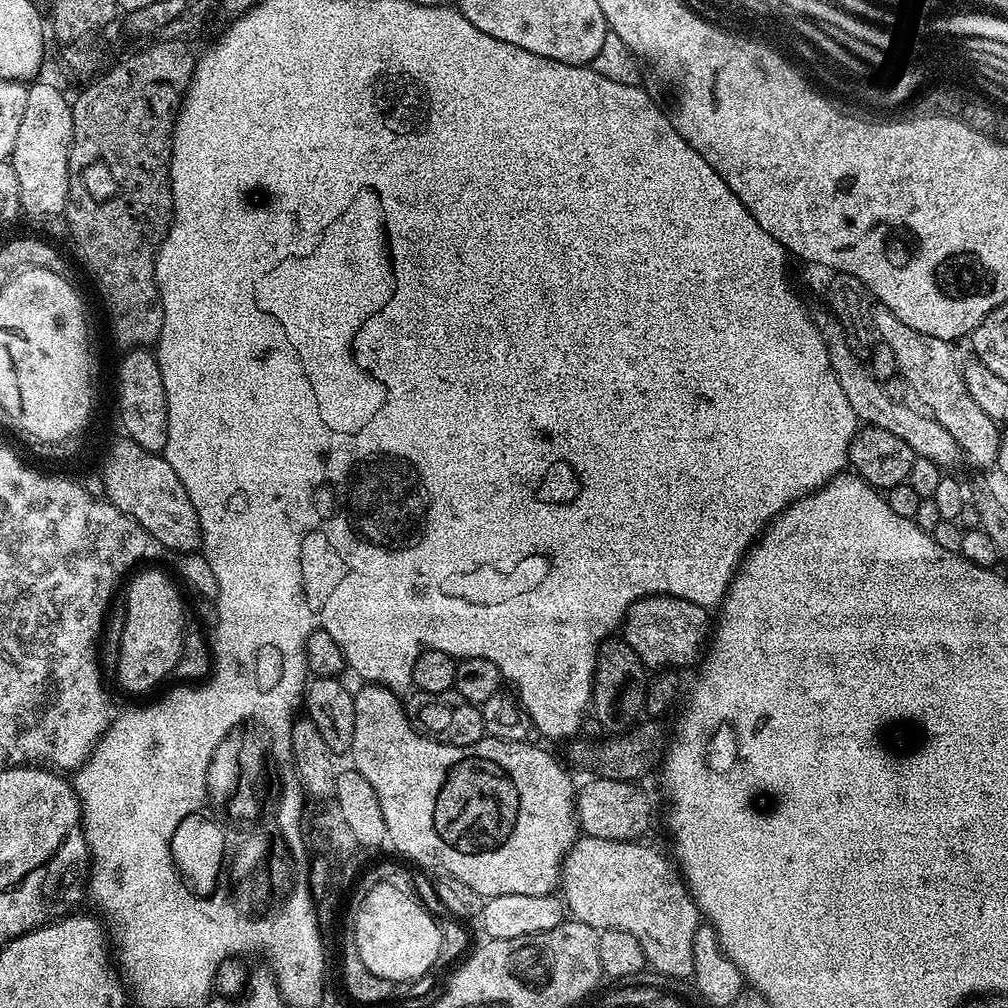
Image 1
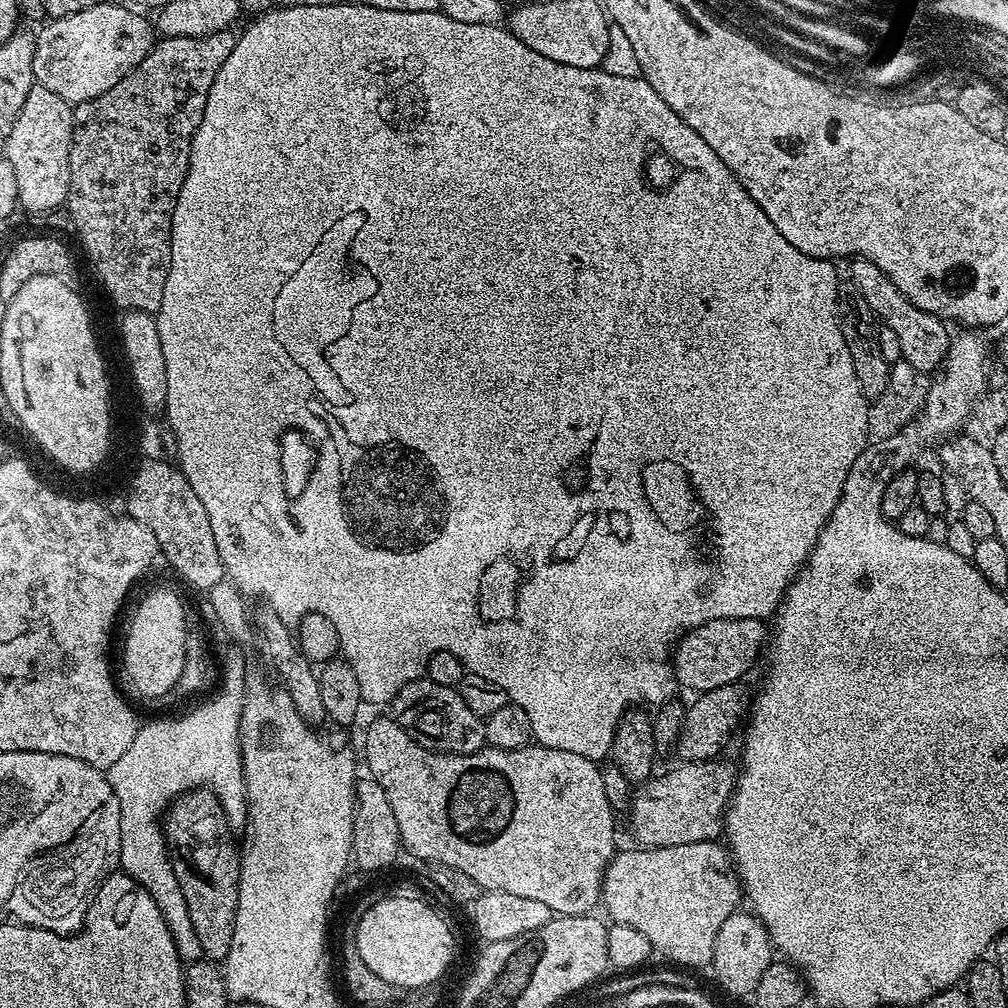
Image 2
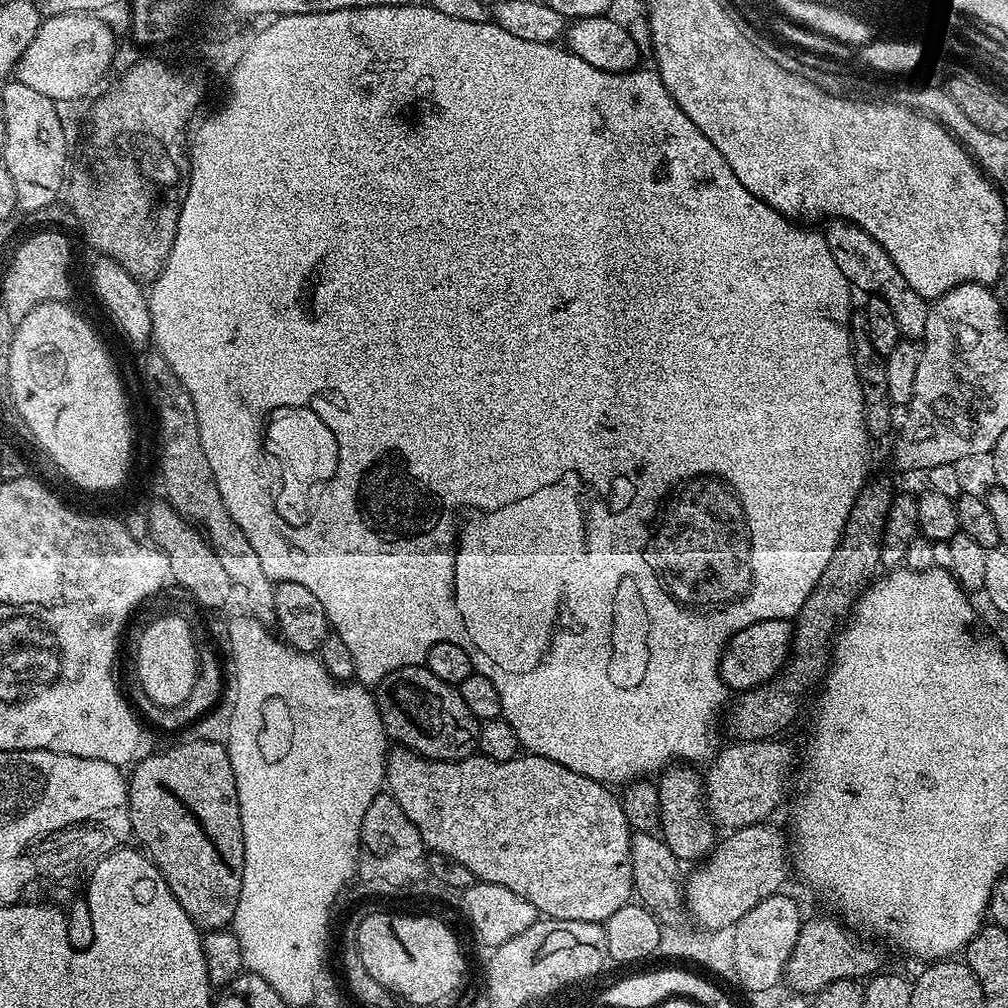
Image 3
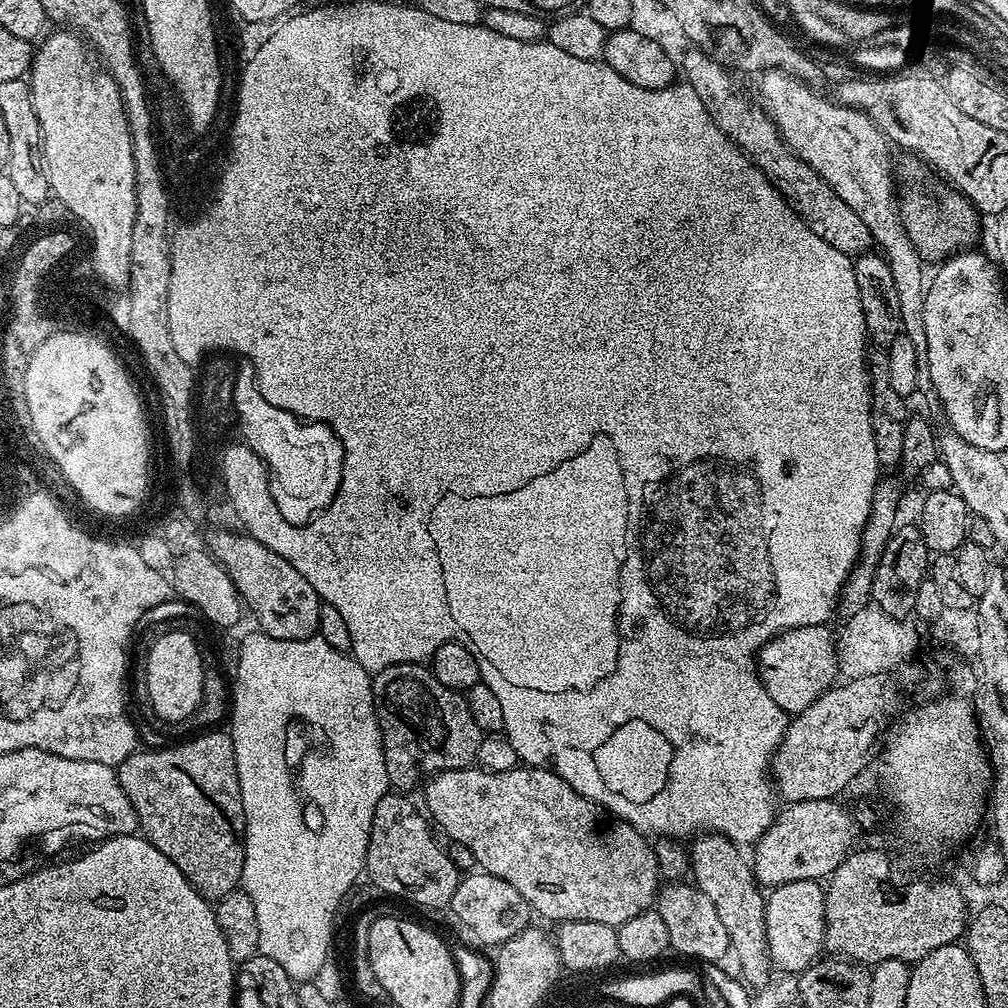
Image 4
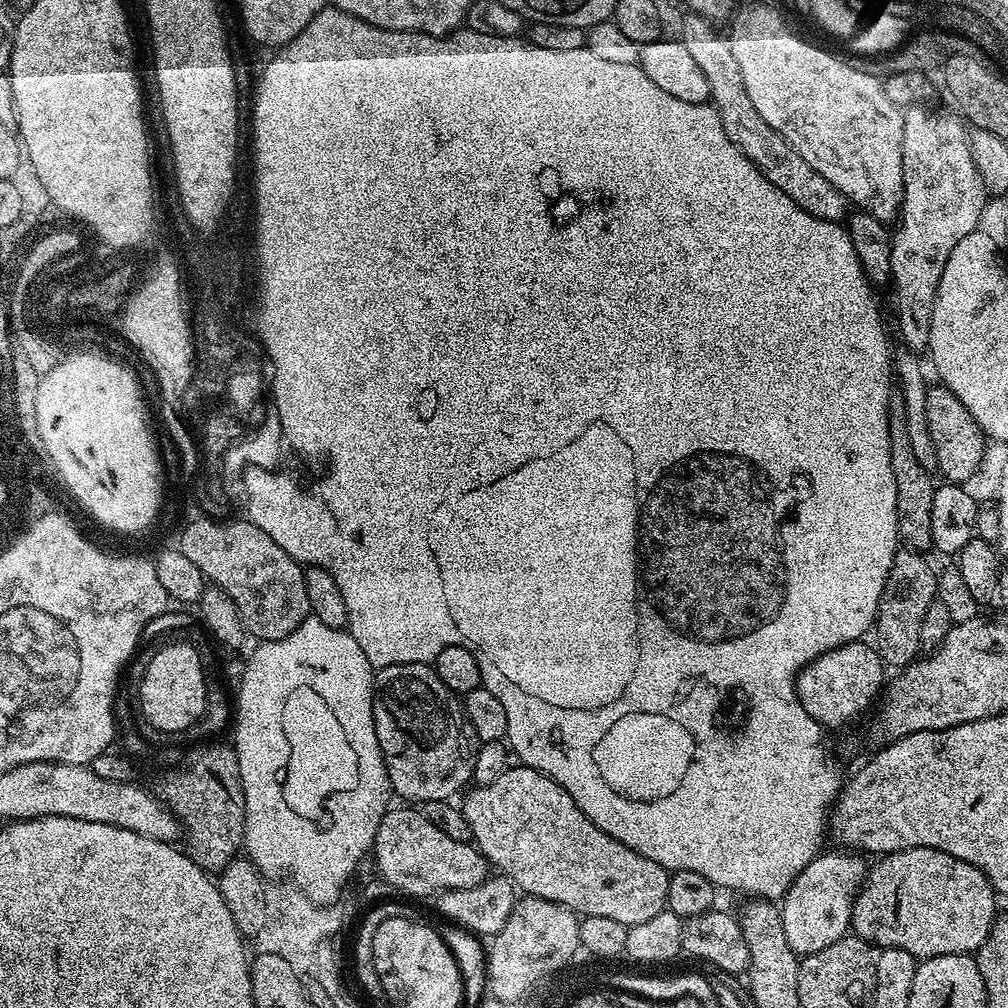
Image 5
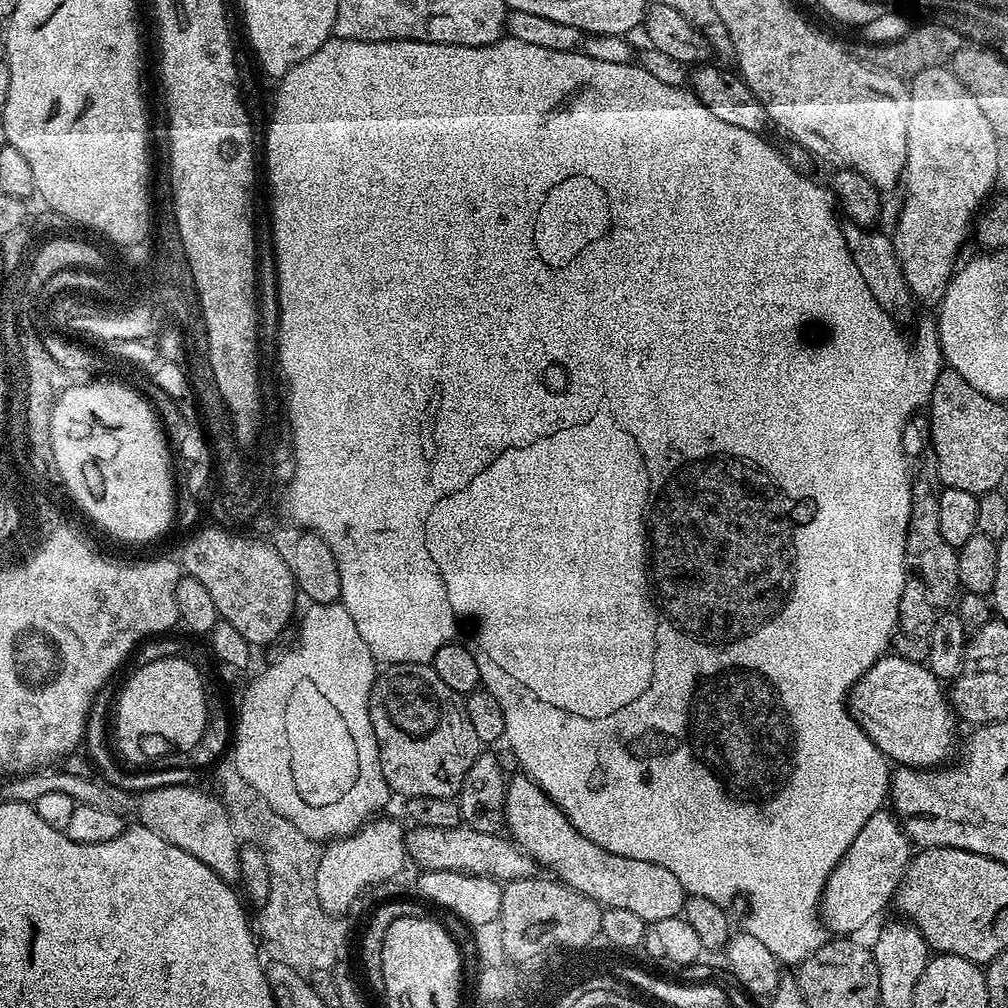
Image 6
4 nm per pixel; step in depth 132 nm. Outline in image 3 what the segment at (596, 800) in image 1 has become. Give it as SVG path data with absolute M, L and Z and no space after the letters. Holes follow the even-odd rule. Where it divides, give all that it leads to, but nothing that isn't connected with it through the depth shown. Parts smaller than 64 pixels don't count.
M783 739L750 740L732 742L729 748L724 747L716 754L712 769L708 772L708 788L706 784L706 807L715 823L724 830L751 828L759 825L784 800L784 791L788 788L788 779L793 779L792 748L783 744Z

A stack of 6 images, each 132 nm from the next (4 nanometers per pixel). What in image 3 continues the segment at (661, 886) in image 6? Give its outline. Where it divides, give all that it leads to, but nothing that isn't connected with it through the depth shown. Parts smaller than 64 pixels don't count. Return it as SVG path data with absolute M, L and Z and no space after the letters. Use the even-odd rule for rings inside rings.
M396 746L388 753L388 766L386 769L387 791L396 799L398 806L414 822L418 834L422 834L425 845L433 853L447 856L450 860L462 862L466 870L476 876L477 881L486 884L506 886L506 890L514 890L521 898L526 898L536 908L541 917L554 920L577 920L578 922L594 922L599 924L610 918L614 910L622 910L633 899L633 881L631 868L631 842L633 831L628 827L626 814L622 810L620 800L611 787L600 784L597 780L586 778L582 774L574 774L574 770L566 770L558 762L550 762L550 758L542 758L531 754L521 754L514 760L498 762L489 756L479 754L468 756L465 760L428 760L416 752L410 752L403 746Z

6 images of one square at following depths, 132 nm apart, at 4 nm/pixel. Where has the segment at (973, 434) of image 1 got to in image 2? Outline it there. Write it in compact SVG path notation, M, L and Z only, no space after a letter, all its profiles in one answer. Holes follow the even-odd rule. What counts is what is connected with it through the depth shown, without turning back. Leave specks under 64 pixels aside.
M853 259L851 283L858 286L862 298L866 298L866 306L870 306L872 315L877 317L883 327L894 330L894 338L898 338L900 355L913 367L917 374L932 374L943 365L944 357L948 355L950 343L949 325L937 316L926 314L924 310L918 310L904 294L878 270L869 260Z

